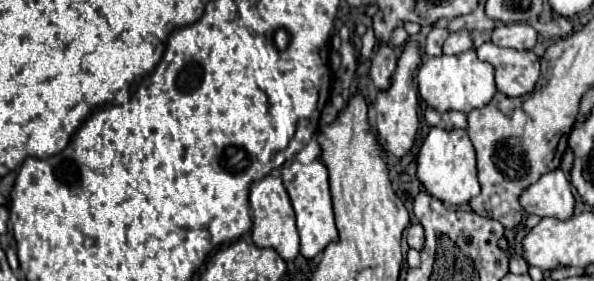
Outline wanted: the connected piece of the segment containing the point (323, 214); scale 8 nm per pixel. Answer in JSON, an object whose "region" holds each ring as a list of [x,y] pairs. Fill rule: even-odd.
{"region":[[[294,160],[288,168],[282,170],[282,180],[284,180],[284,188],[288,190],[292,208],[296,212],[296,228],[300,234],[300,254],[306,260],[312,260],[328,244],[336,242],[338,238],[332,200],[330,200],[330,188],[328,188],[328,170],[320,160],[314,160],[312,164],[300,164]]]}

